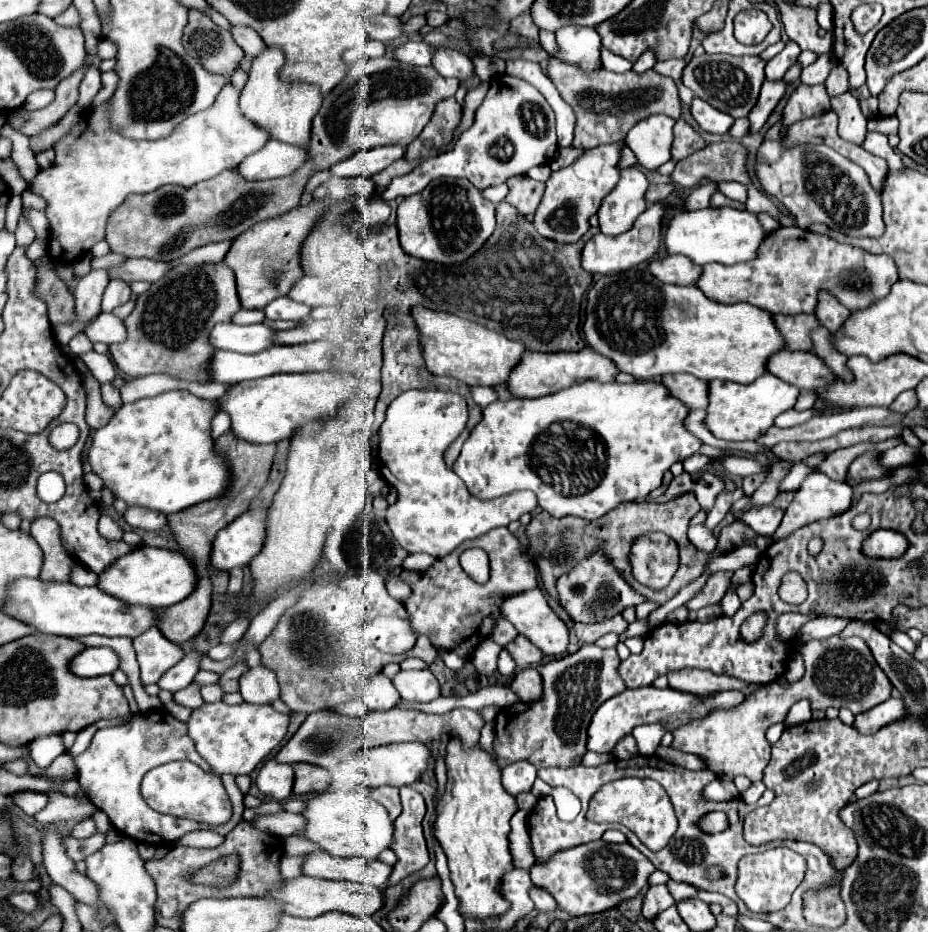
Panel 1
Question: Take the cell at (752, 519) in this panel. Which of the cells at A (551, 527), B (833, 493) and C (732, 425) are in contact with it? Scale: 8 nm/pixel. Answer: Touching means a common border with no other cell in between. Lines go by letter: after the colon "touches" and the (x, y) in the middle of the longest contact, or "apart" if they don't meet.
A: touches (747, 525)
B: touches (779, 524)
C: apart

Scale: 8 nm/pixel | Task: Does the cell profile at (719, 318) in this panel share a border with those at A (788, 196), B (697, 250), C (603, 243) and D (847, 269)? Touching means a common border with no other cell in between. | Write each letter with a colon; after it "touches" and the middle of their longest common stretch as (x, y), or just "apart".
A: apart
B: apart
C: touches (621, 272)
D: touches (732, 303)

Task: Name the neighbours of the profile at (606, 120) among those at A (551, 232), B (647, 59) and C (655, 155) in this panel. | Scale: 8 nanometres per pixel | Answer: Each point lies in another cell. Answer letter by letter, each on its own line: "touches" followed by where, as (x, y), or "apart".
A: touches (603, 144)
B: touches (640, 73)
C: touches (648, 116)

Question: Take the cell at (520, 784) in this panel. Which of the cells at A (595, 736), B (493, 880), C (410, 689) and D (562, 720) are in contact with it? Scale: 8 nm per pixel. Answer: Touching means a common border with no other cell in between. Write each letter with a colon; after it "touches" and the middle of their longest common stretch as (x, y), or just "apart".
A: apart
B: touches (503, 786)
C: apart
D: touches (521, 760)

